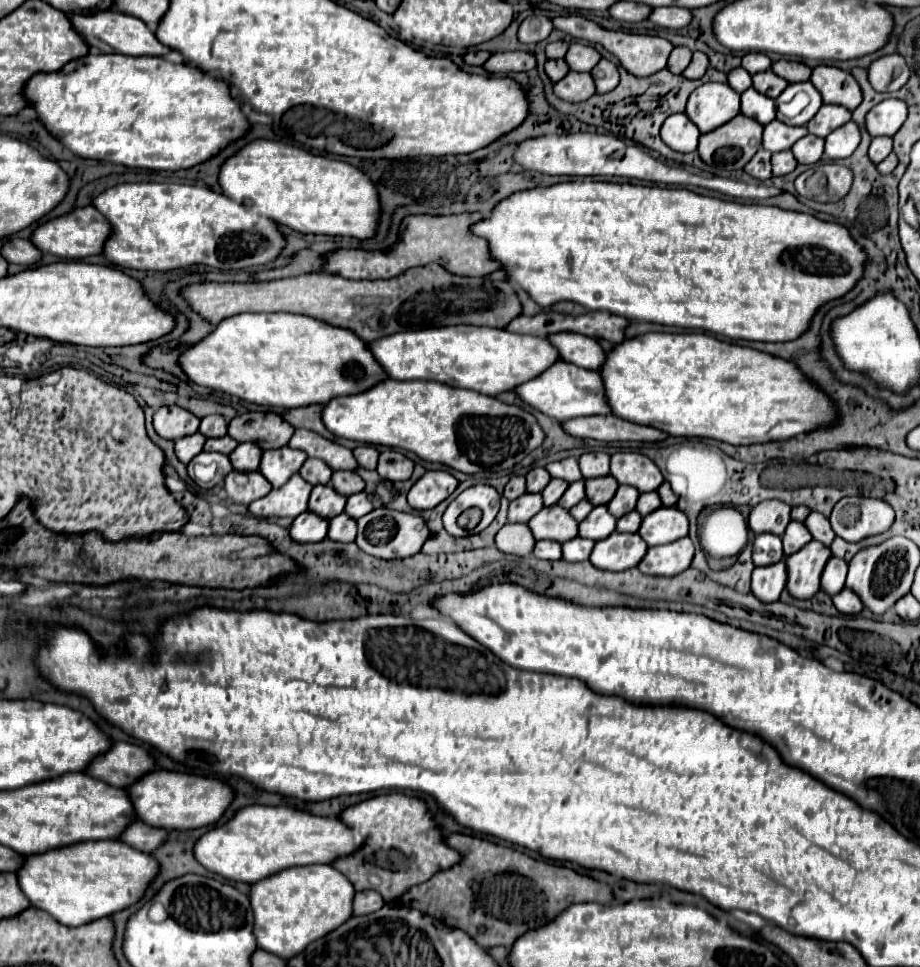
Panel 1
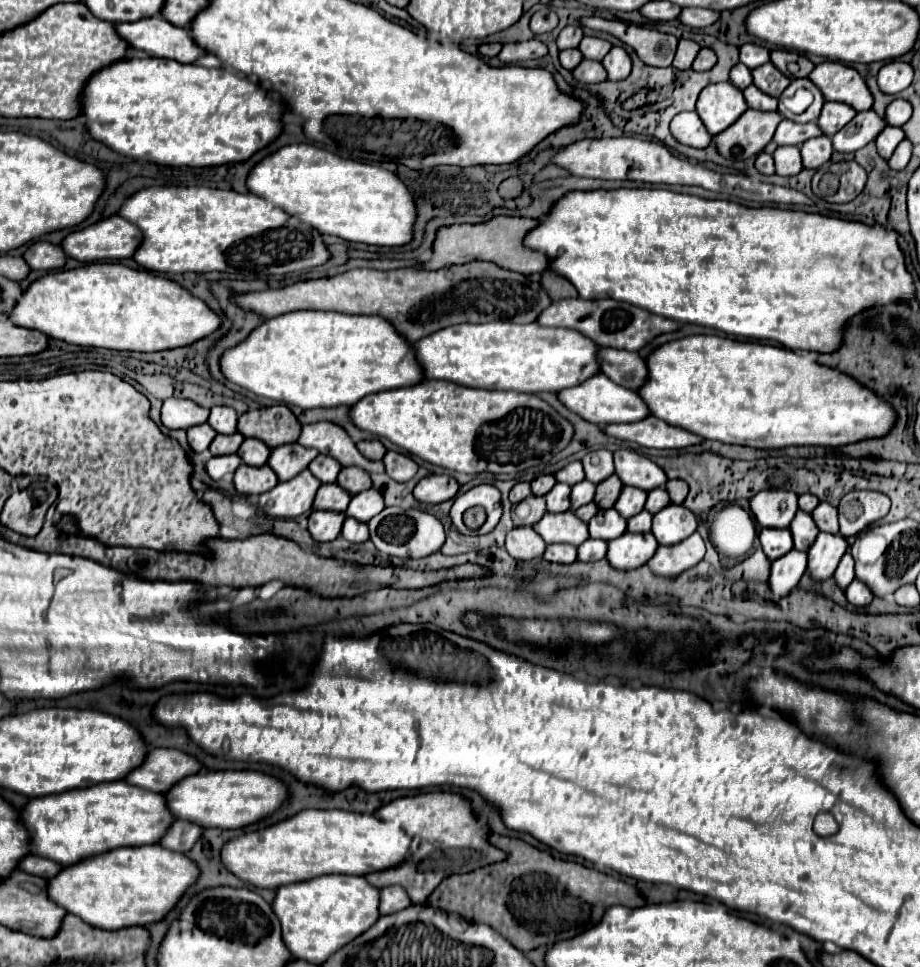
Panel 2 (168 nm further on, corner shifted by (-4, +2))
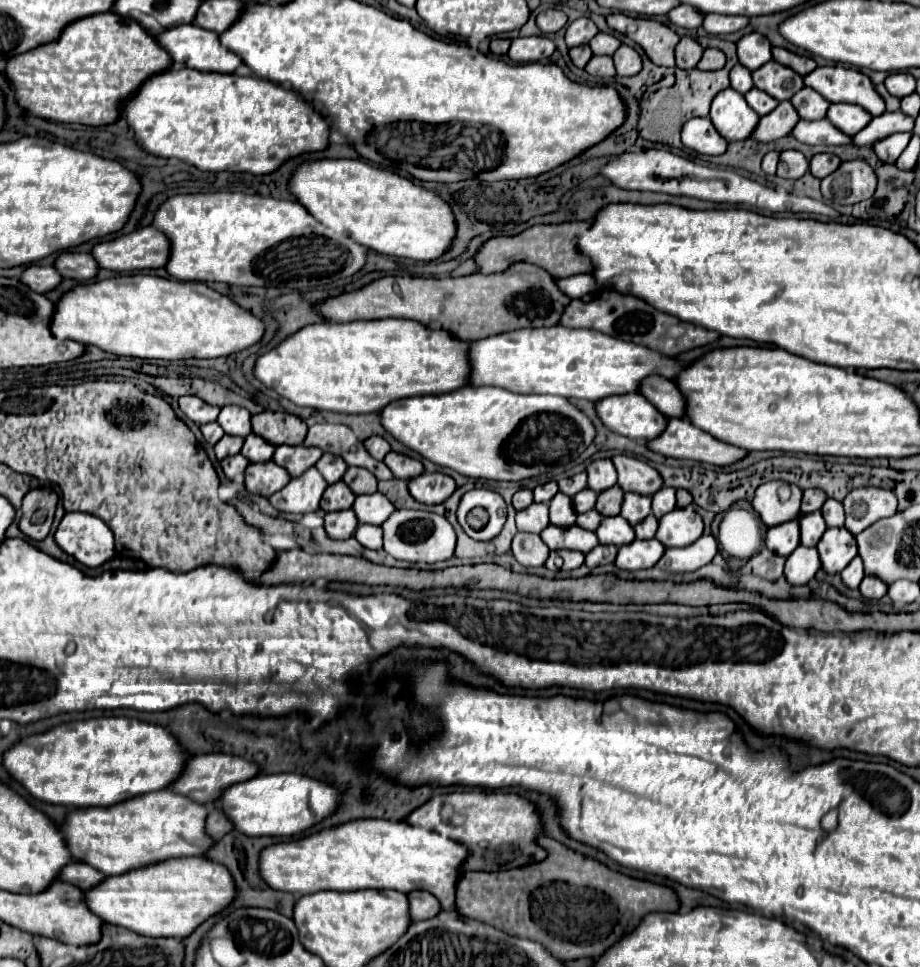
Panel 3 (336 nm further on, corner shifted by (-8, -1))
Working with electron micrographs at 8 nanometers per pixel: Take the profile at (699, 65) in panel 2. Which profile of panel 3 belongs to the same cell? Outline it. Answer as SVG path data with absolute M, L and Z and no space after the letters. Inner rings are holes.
M707 48L703 52L703 58L697 64L699 70L719 70L723 66L725 66L725 54L717 48Z

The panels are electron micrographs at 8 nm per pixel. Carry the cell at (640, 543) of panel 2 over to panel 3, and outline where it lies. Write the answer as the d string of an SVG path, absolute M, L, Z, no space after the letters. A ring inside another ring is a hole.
M651 538L651 540L633 540L633 544L625 544L619 548L615 558L615 566L621 570L643 570L653 568L659 558L663 556L665 546Z

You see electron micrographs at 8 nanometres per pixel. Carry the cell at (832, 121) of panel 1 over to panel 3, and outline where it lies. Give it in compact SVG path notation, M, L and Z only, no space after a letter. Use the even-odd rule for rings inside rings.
M831 104L829 112L827 112L827 118L841 132L847 132L849 136L855 136L857 132L861 132L871 122L873 116L867 110L863 110L861 106L855 106L855 104Z

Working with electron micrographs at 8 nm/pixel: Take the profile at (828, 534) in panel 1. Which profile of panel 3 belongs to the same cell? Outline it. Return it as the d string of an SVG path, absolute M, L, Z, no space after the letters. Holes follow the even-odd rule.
M829 498L829 500L823 504L821 512L823 512L823 518L825 518L827 526L843 526L843 522L845 522L845 512L843 512L843 504L841 504L839 500Z

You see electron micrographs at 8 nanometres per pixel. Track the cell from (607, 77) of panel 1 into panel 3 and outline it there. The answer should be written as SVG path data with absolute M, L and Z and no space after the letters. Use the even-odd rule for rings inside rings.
M625 44L617 48L617 52L613 54L613 60L615 60L617 76L635 76L643 66L641 56L631 46L625 46Z

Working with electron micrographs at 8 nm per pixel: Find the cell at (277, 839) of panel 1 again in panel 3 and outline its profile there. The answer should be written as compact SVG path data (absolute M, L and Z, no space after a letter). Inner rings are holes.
M353 820L343 826L335 826L329 830L321 830L307 838L295 842L283 842L269 846L261 852L261 876L273 890L291 892L295 896L315 894L321 890L335 892L355 892L355 890L397 890L409 894L413 890L431 892L445 910L455 908L455 890L461 876L461 864L467 860L467 846L445 838L433 830L415 828L407 822L391 822L391 820Z

